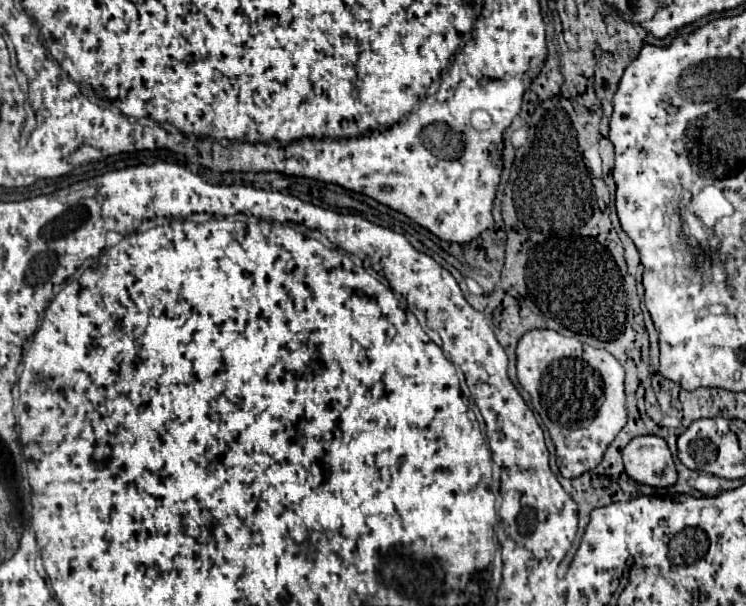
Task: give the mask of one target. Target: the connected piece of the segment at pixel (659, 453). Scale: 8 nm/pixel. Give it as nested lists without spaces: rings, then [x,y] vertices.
[[[637,436],[623,448],[625,472],[647,486],[673,486],[677,470],[667,442],[661,436]]]

